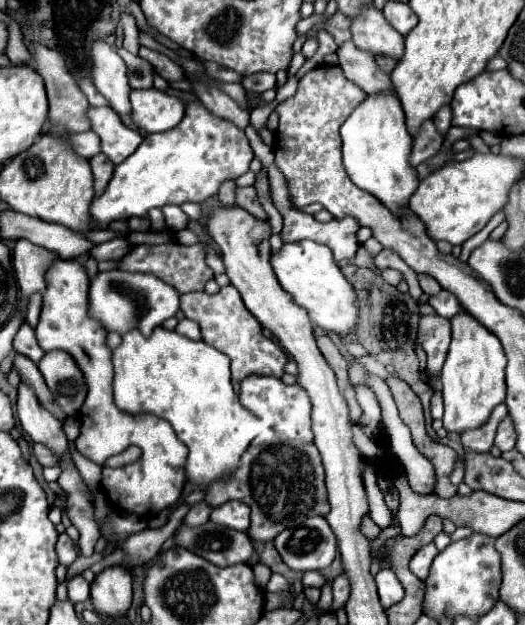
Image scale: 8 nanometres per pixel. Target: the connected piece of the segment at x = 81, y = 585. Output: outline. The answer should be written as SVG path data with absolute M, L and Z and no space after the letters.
M75 576L75 578L67 584L67 592L69 592L69 600L73 600L73 604L85 602L85 600L89 598L89 584L85 582L83 576Z

